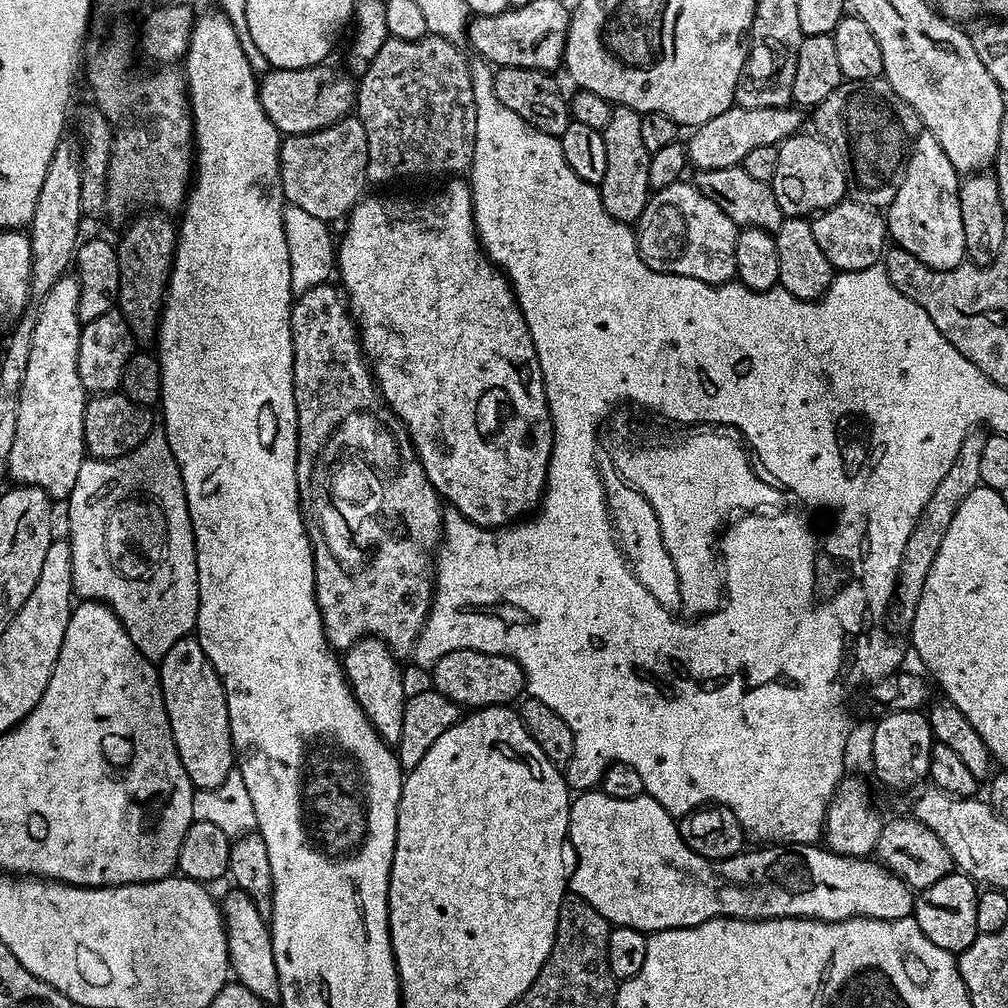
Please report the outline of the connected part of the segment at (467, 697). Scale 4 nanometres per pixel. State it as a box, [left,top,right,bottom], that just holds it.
[430,648,526,710]

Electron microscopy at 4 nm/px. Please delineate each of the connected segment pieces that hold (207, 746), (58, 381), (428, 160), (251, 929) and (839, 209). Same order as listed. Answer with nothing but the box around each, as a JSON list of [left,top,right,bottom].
[[158,635,234,789],[8,274,86,501],[355,35,476,184],[222,894,278,1001],[810,198,890,273]]

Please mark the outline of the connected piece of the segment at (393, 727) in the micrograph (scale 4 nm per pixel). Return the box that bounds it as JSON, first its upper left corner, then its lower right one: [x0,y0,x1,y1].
[342,636,404,746]

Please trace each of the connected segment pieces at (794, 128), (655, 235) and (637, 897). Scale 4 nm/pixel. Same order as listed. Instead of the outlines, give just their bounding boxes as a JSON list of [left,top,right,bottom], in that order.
[[686,106,805,170],[635,182,738,284],[567,790,914,934]]

